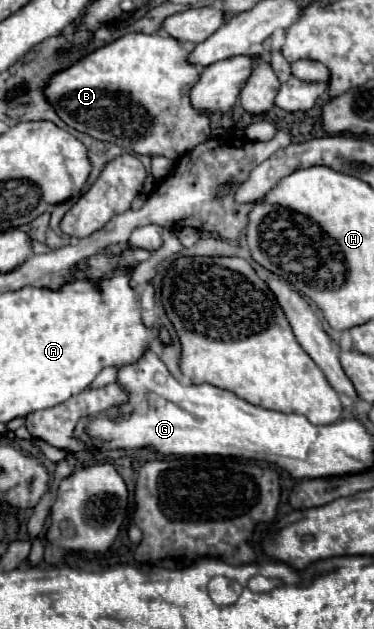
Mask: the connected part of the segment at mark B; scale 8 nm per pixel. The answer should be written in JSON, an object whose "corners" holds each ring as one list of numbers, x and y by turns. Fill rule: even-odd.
{"corners":[[131,32,83,56,69,70,55,74,45,94,67,126,85,132,97,140,113,142,117,146,133,150,135,154,165,156,175,160,193,150,197,144,211,138,211,112,193,108,189,98,191,88,197,84,203,72,201,66,189,62,189,56,191,48,187,48,187,44,171,36,165,36,161,32,157,34]]}

